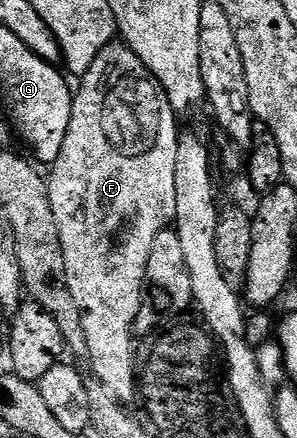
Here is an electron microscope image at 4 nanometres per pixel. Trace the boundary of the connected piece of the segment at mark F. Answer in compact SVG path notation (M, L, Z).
M113 41L94 57L90 69L79 80L80 88L75 88L72 96L72 116L70 117L70 129L66 133L66 141L62 141L62 153L58 153L58 161L51 164L47 172L48 192L50 193L50 205L54 213L54 221L58 224L58 233L62 241L62 257L66 261L66 285L70 285L70 293L74 293L74 305L78 305L82 317L82 329L86 329L86 347L88 349L87 362L92 363L91 374L102 380L108 390L117 396L133 394L134 384L138 379L138 359L132 356L132 339L134 340L134 324L138 313L142 296L146 291L148 278L148 258L150 249L154 246L154 237L158 233L169 230L175 224L178 213L178 197L174 194L174 168L178 161L178 141L181 132L176 131L176 119L178 113L170 105L162 85L146 69L146 65L132 52L122 41Z

